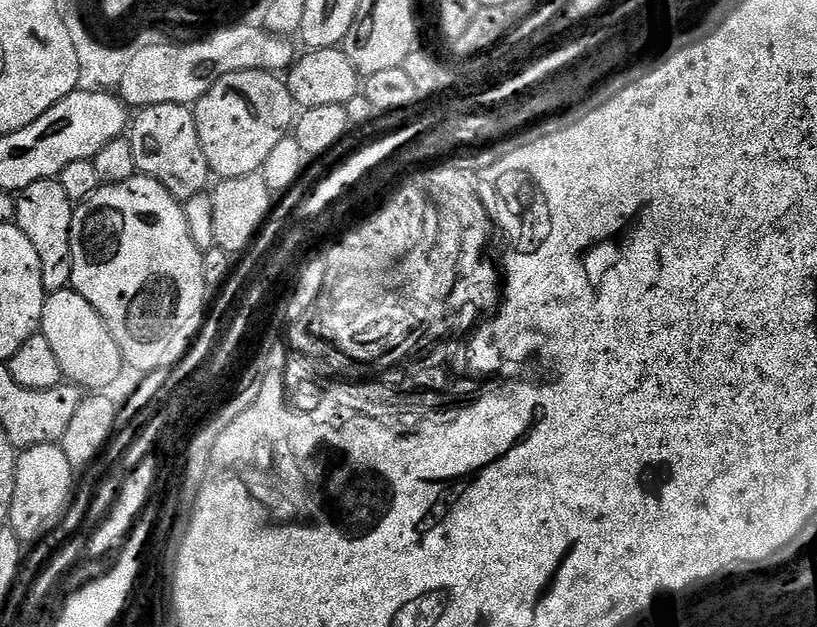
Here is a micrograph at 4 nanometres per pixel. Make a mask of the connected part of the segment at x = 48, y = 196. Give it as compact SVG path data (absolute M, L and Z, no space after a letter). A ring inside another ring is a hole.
M59 179L39 180L16 196L16 219L14 223L34 242L44 266L44 282L48 286L64 286L72 278L72 251L70 250L70 230L74 202L62 190ZM51 260L64 260L61 264L51 264ZM56 284L56 285L52 285Z

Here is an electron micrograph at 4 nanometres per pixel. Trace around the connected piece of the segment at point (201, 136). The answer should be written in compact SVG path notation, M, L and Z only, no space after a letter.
M242 70L218 78L218 82L214 82L210 90L206 90L203 98L196 101L194 111L198 126L198 142L202 142L202 154L206 154L206 162L211 175L229 180L239 176L248 176L252 172L260 172L263 169L266 158L270 158L270 150L274 150L278 142L289 139L298 108L287 83L277 73Z

